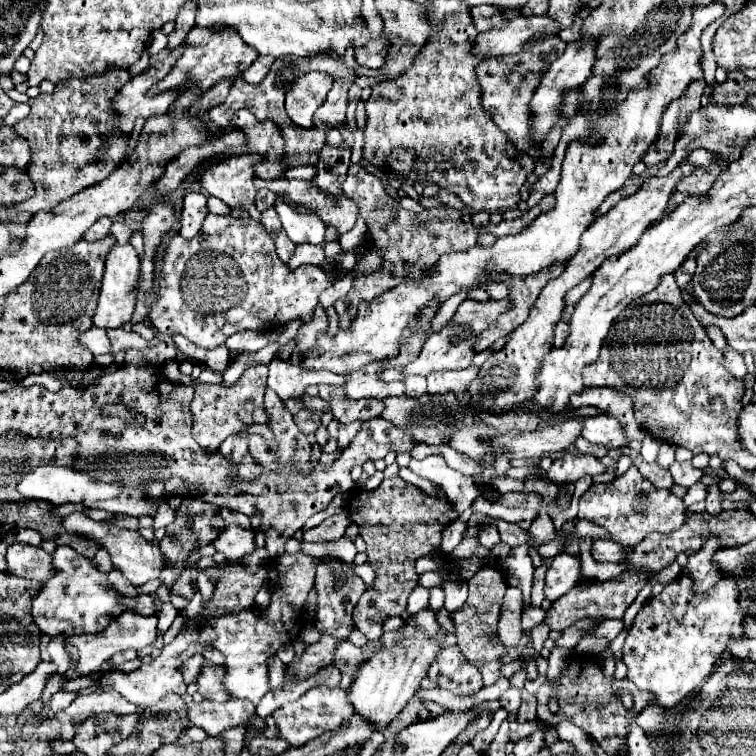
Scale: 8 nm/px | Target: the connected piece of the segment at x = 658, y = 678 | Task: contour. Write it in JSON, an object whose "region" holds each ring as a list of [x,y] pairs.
{"region":[[[678,576],[658,596],[652,596],[634,618],[622,648],[628,680],[640,690],[654,692],[658,706],[674,708],[714,672],[716,662],[728,652],[728,642],[744,636],[744,618],[748,612],[740,606],[736,576],[726,576],[708,592],[694,592],[692,578]]]}

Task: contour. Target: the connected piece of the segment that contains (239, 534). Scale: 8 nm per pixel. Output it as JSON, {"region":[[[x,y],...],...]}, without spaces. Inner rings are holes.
{"region":[[[230,524],[214,542],[216,552],[222,552],[226,558],[242,558],[254,552],[254,532],[238,524]]]}

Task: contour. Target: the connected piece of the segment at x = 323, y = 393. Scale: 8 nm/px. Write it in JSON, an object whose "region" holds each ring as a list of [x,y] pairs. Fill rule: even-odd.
{"region":[[[320,386],[320,398],[324,398],[334,412],[334,418],[342,424],[350,422],[366,422],[376,418],[384,410],[382,400],[350,400],[342,386]]]}

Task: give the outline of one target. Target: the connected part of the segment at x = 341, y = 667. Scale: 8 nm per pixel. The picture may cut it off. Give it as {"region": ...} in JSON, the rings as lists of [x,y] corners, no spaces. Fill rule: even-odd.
{"region":[[[342,640],[334,653],[334,664],[341,673],[356,675],[367,656],[368,653],[361,648]]]}

